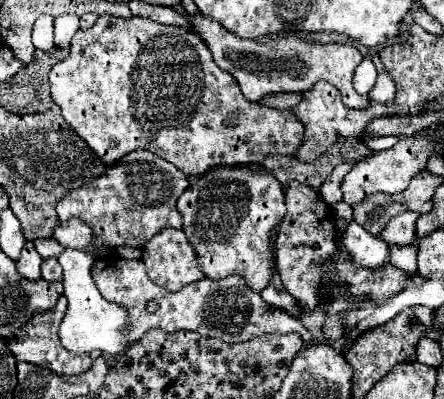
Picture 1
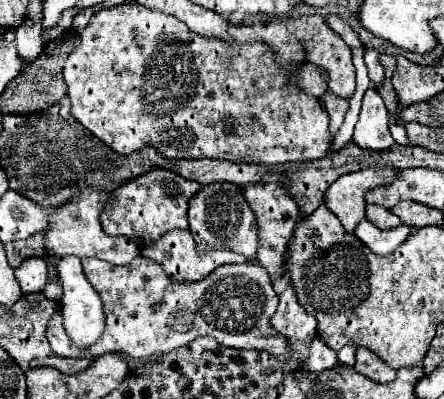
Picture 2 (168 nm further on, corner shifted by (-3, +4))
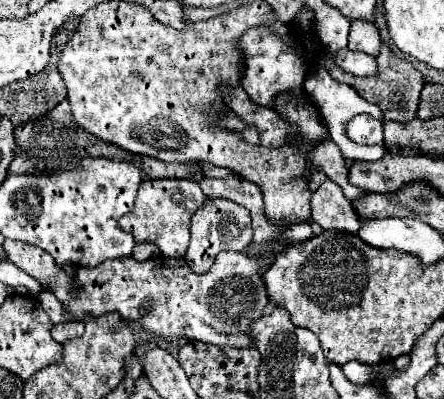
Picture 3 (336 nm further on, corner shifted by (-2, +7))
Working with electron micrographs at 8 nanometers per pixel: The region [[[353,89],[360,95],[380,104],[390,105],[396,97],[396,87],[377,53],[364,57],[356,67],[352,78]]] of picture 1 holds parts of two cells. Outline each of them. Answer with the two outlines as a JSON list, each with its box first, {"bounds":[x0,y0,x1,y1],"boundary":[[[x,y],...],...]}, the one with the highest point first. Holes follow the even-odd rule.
[{"bounds":[368,53,396,105],"boundary":[[[377,53],[371,57],[376,67],[376,81],[368,92],[368,98],[380,104],[390,105],[396,97],[396,87],[393,77],[387,72],[381,57]]]},{"bounds":[352,57,376,95],"boundary":[[[364,57],[356,67],[352,78],[353,89],[360,95],[368,95],[376,81],[376,67],[372,57]]]}]

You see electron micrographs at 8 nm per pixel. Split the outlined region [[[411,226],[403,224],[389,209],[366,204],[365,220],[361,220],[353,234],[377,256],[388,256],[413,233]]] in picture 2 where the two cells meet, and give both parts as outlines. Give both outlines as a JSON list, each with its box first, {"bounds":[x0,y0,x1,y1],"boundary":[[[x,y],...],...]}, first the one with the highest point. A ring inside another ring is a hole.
[{"bounds":[365,204,401,230],"boundary":[[[366,204],[365,219],[372,221],[376,227],[387,230],[401,224],[400,218],[389,209],[381,206]]]},{"bounds":[353,219,413,256],"boundary":[[[365,219],[360,221],[353,234],[377,256],[388,256],[406,241],[413,231],[411,226],[403,223],[393,228],[382,230],[376,227],[372,221]]]}]

